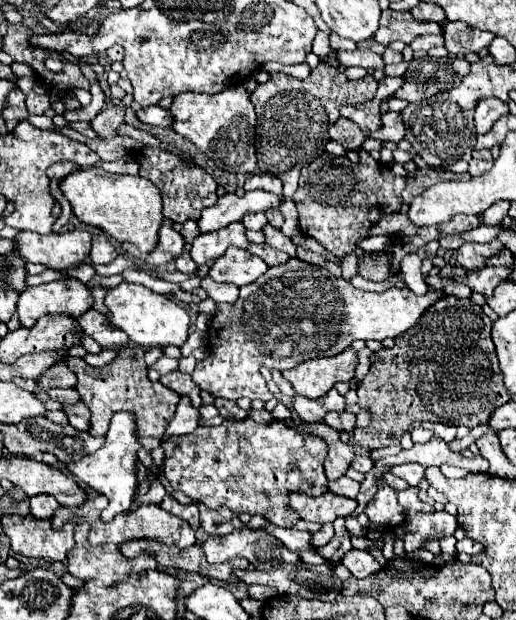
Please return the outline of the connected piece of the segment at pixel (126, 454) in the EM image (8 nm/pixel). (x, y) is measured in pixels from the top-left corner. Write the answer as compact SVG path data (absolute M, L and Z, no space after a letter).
M115 413L109 423L109 431L105 433L105 445L99 447L95 453L89 453L87 457L67 463L65 469L87 487L95 489L99 495L105 495L109 499L109 507L101 511L103 521L111 521L117 513L125 513L131 503L135 501L135 487L137 487L137 451L141 449L137 435L135 435L135 417L133 413Z

